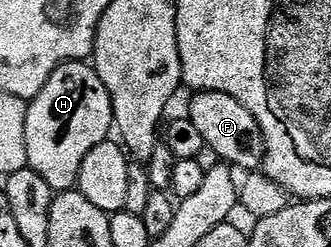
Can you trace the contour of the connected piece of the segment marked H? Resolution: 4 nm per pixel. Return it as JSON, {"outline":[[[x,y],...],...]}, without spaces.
{"outline":[[[67,60],[60,64],[58,69],[44,82],[44,90],[36,94],[34,100],[26,106],[26,121],[24,122],[24,138],[28,146],[28,166],[48,182],[48,186],[55,194],[69,192],[78,183],[80,166],[84,166],[84,158],[96,150],[111,135],[114,128],[114,115],[112,114],[112,98],[100,82],[96,70],[89,63],[81,60]]]}

